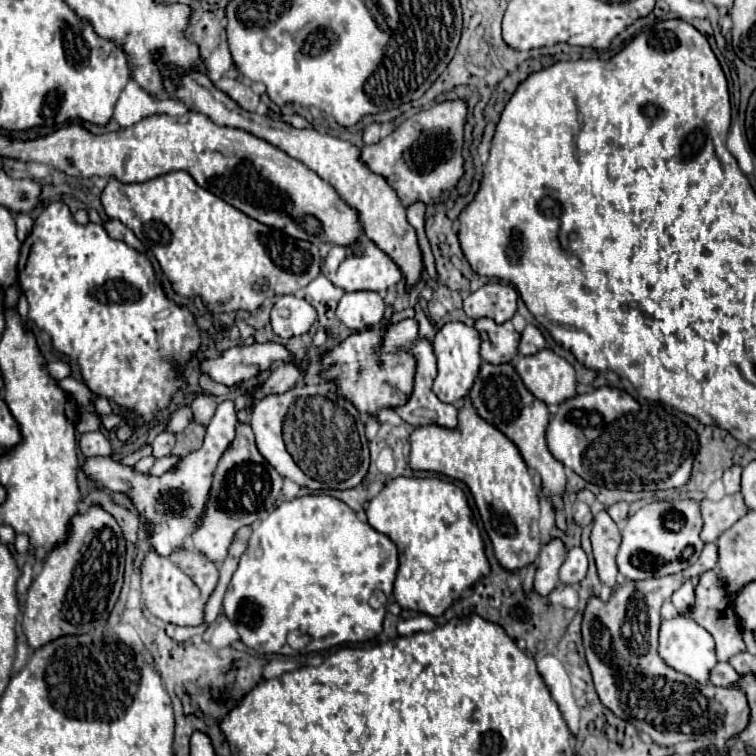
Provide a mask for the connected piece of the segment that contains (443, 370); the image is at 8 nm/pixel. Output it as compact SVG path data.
M448 322L444 328L436 332L434 338L434 354L438 358L438 376L434 380L434 394L448 404L456 404L462 400L474 386L478 372L480 372L480 334L476 334L474 328L462 324L462 322Z

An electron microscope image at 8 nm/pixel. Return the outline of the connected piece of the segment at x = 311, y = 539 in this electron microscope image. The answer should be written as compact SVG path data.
M302 496L290 502L282 502L264 522L254 528L250 544L242 554L226 590L224 612L236 626L240 640L260 654L264 652L288 656L286 634L290 630L308 634L310 648L314 652L348 642L364 642L376 638L382 632L382 620L386 614L386 610L374 610L368 600L376 590L392 596L396 570L398 550L386 534L380 534L366 522L360 522L344 502L332 496Z

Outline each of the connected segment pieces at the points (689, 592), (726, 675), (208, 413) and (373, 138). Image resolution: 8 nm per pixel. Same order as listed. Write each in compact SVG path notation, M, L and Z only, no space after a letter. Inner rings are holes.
M686 580L674 594L672 594L672 604L676 606L676 610L690 610L696 602L696 594L694 594L694 584L690 580Z
M718 662L710 672L710 682L714 686L728 688L728 686L732 686L732 682L736 682L736 678L740 678L740 676L728 662Z
M198 394L190 406L192 406L192 412L194 412L194 420L200 422L200 424L208 424L212 420L214 412L216 412L217 403L212 396Z
M370 124L364 130L364 144L372 146L372 144L378 144L378 142L380 142L380 126L378 124Z

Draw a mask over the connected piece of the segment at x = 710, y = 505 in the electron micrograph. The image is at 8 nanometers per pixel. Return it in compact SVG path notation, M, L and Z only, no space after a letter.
M736 492L726 494L718 502L704 498L700 502L700 512L704 520L704 528L700 532L702 542L716 542L724 530L748 514L748 506L744 504L742 494Z

